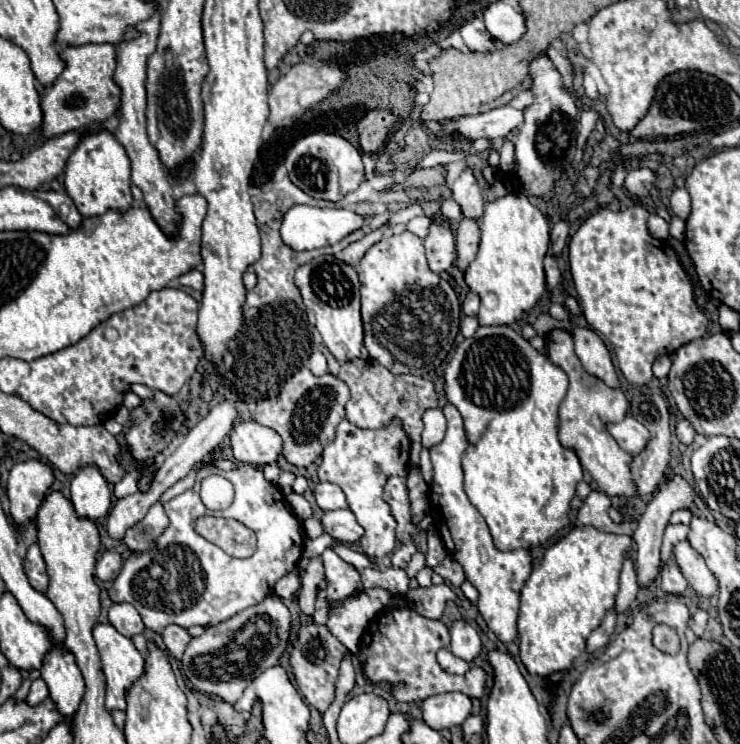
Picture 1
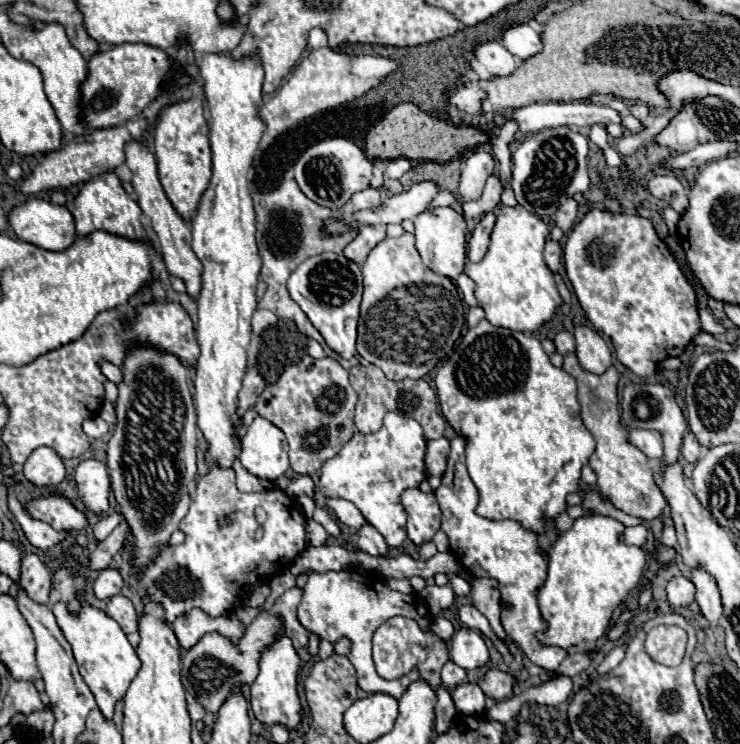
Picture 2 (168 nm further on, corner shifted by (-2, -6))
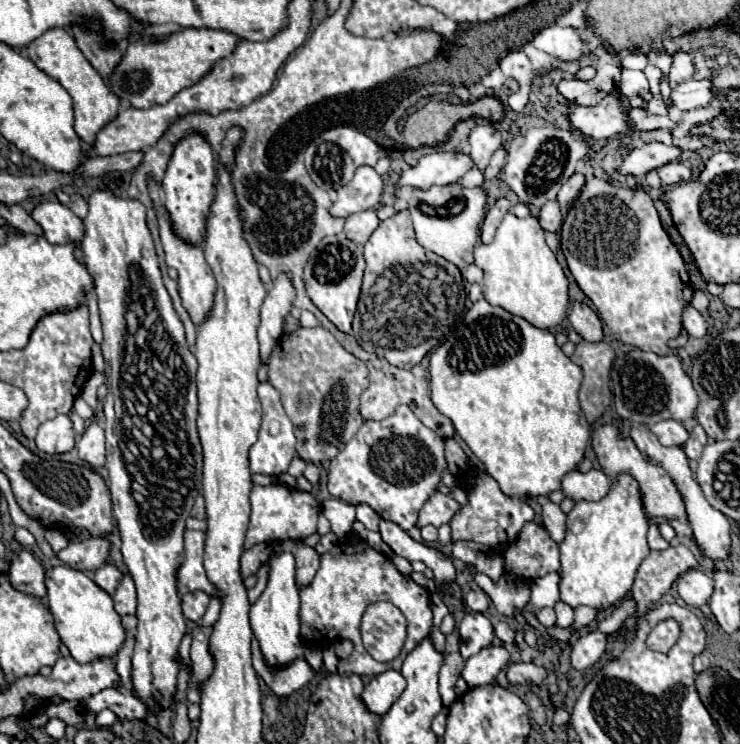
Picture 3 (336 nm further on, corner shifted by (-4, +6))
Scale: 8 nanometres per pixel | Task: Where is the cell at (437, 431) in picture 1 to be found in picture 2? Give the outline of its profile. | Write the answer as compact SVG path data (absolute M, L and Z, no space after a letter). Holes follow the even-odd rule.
M438 438L438 440L430 440L426 444L426 474L428 476L442 476L446 470L446 456L450 452L450 442L448 438Z

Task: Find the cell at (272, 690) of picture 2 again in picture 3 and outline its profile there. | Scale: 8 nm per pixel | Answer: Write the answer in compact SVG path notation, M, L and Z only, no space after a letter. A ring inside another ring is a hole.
M274 552L268 558L268 584L260 594L260 598L250 608L252 632L260 642L262 654L270 666L286 666L294 658L302 656L304 652L298 608L300 608L300 600L298 600L298 586L296 586L294 556L286 552Z

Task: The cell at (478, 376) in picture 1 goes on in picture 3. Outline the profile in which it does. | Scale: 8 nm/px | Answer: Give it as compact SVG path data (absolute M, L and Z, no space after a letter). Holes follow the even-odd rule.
M478 300L472 304L472 308L464 314L464 318L456 324L454 332L430 352L430 386L432 386L432 402L446 418L452 420L456 434L470 446L470 450L476 454L476 458L484 464L486 472L500 484L502 492L514 498L528 498L528 496L548 496L552 490L560 490L560 480L570 472L576 470L576 466L584 458L584 450L590 442L590 424L584 418L580 404L578 404L578 390L582 384L582 370L562 352L562 348L556 344L556 338L548 330L540 330L526 322L520 316L514 316L506 312L500 306L492 306L486 300Z

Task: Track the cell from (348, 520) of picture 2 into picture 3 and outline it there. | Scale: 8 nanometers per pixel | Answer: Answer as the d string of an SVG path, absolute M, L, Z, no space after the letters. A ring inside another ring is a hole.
M358 504L356 506L356 518L368 528L368 530L374 530L378 532L378 524L380 524L380 516L368 506L368 504Z

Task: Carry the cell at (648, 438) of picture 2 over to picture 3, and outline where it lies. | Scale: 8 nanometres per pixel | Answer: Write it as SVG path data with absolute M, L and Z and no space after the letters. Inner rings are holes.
M664 420L652 426L652 432L658 436L662 446L684 446L688 440L688 430L678 420Z

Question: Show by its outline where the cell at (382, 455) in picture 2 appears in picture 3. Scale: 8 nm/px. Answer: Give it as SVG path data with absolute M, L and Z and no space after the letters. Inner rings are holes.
M400 406L392 416L384 420L366 420L348 446L330 462L328 470L328 490L334 498L340 498L348 504L368 504L384 520L398 524L404 530L410 530L418 522L418 512L424 502L438 490L442 472L448 468L444 456L444 438L426 428L408 406Z

